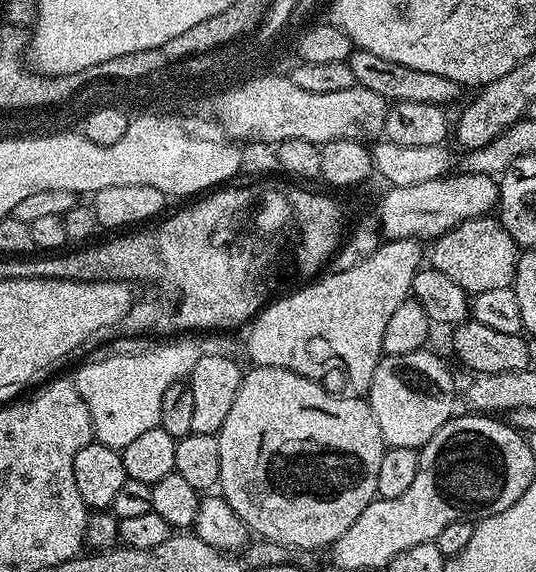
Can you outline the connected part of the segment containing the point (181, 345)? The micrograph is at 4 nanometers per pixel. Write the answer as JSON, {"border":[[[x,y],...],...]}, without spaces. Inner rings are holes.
{"border":[[[172,338],[169,344],[156,344],[133,356],[124,352],[121,356],[92,360],[77,370],[74,383],[82,402],[86,402],[86,410],[90,410],[95,443],[122,450],[134,438],[159,425],[166,386],[191,376],[192,367],[202,354],[202,348],[194,341],[184,339],[188,338]]]}

